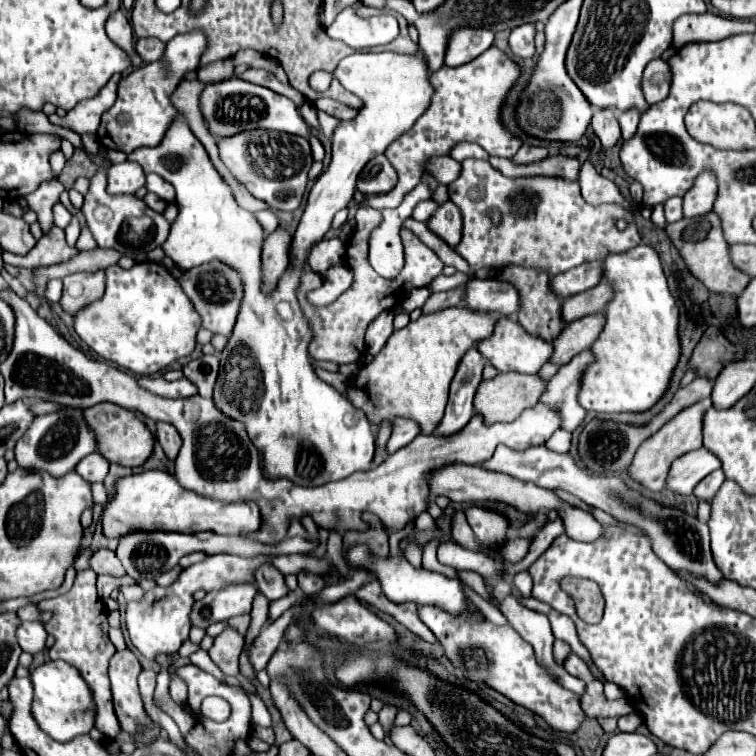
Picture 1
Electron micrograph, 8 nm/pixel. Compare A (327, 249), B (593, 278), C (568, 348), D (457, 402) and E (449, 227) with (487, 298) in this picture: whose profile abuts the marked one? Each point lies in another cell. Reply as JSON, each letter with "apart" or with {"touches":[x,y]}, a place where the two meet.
{"A":"apart","B":"apart","C":"apart","D":"apart","E":"apart"}

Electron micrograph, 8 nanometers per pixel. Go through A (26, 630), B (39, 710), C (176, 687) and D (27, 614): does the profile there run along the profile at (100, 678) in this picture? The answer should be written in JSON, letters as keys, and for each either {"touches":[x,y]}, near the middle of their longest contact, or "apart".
{"A":{"touches":[44,628]},"B":{"touches":[83,680]},"C":"apart","D":{"touches":[41,611]}}

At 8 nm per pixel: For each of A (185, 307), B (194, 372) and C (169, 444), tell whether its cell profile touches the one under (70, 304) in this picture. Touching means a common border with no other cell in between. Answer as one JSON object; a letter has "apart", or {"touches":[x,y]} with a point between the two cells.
{"A":{"touches":[98,298]},"B":"apart","C":"apart"}

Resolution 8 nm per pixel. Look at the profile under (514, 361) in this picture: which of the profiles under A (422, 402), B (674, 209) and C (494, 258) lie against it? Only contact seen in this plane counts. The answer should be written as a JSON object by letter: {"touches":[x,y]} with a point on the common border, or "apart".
{"A":{"touches":[491,333]},"B":"apart","C":"apart"}

